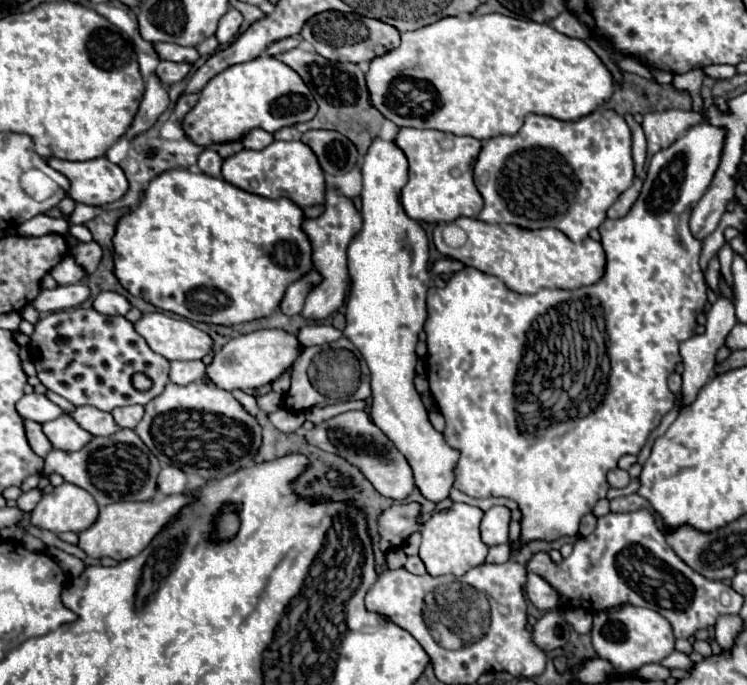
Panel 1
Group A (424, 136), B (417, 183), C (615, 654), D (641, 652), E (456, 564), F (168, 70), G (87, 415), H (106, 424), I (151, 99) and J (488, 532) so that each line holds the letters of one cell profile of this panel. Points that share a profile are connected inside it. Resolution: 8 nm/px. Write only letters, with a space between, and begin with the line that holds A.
A B
C D
E
F
G H
I
J

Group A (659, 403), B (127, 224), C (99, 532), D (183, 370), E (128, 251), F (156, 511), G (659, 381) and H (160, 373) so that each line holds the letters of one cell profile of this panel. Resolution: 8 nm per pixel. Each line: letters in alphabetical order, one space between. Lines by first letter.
A G
B E
C F
D
H

